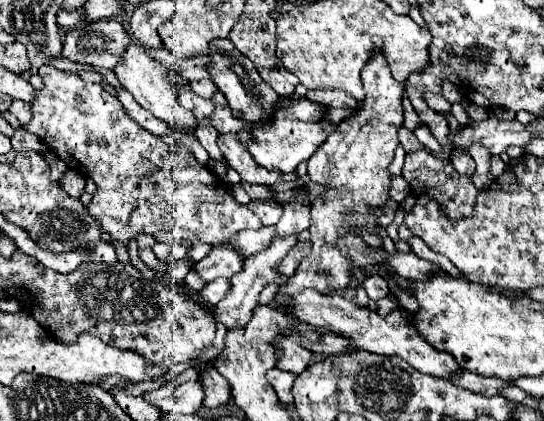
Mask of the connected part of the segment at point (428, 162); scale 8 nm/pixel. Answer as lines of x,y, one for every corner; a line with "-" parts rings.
428,148
418,150
418,152
412,152
412,154
406,154
406,162
404,162
404,168
402,168
402,176
408,182
414,180
414,178
424,180
424,184
428,184
428,192
426,194
428,196
434,196
442,204
442,210
450,218
456,218
456,216
462,218
462,216
472,214
474,204
476,204
476,194
478,194
478,188
474,186
472,178
460,176
450,162
442,162
442,160
434,158

